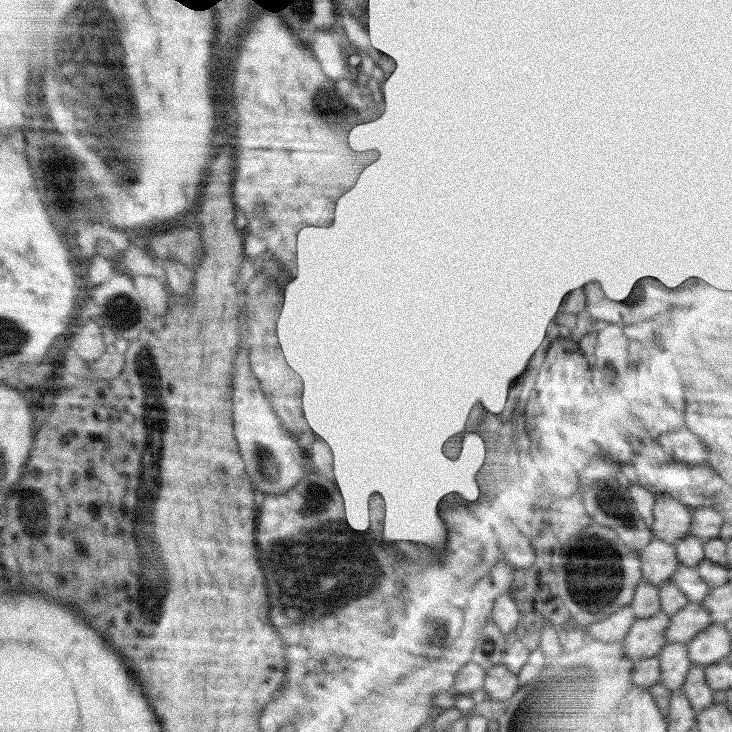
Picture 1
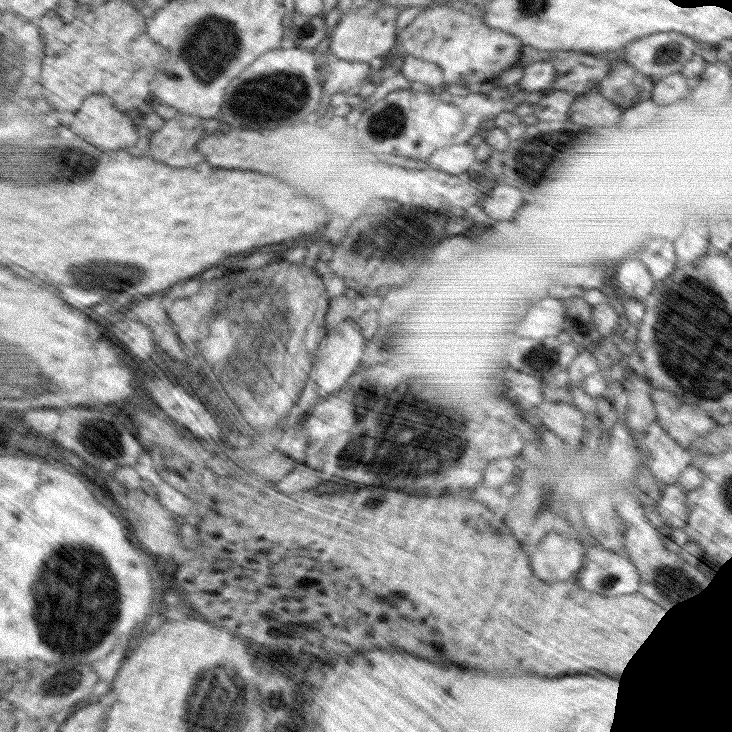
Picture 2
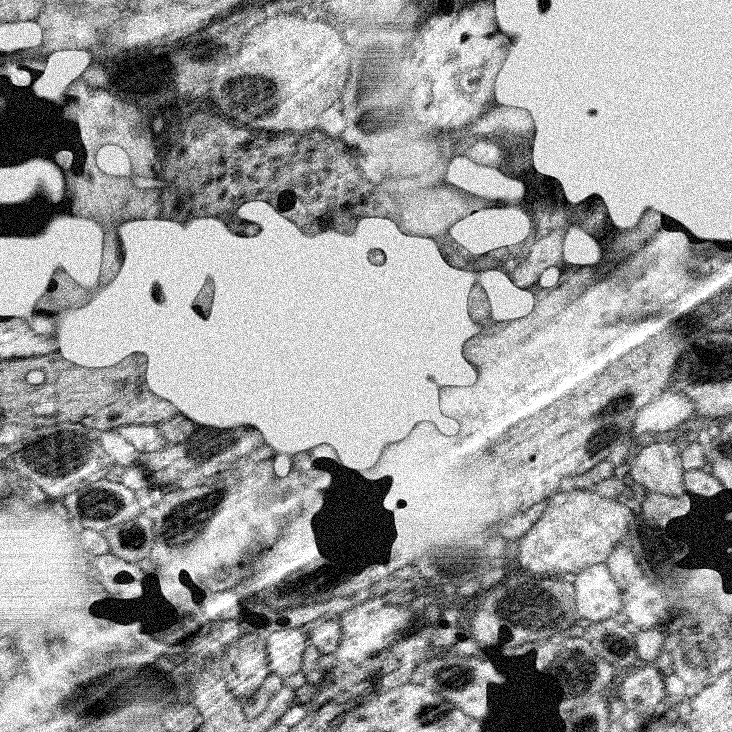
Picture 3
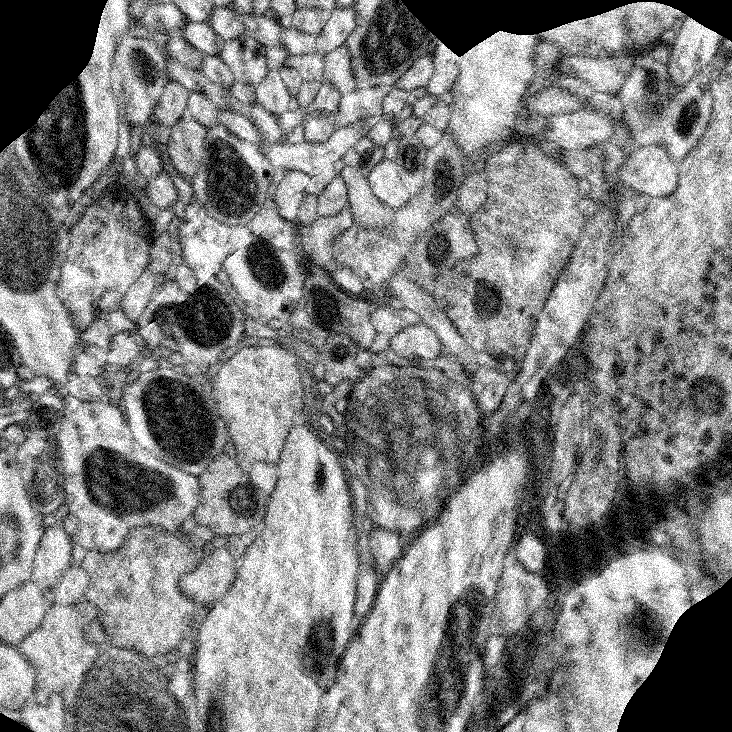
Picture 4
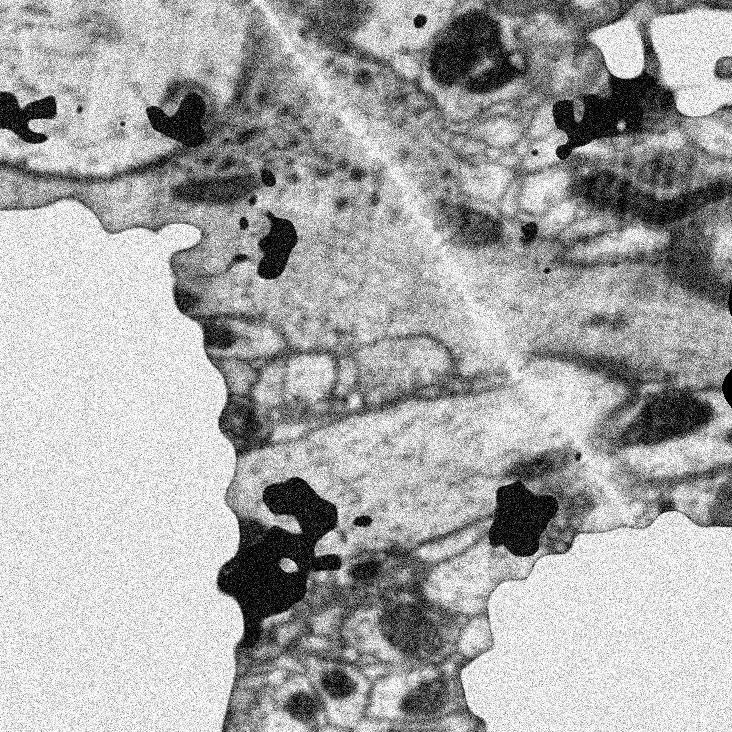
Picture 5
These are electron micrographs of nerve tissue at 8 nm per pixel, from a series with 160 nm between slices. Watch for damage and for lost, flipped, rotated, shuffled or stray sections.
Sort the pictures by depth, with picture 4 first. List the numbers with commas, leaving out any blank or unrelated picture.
4, 2, 1, 3, 5

